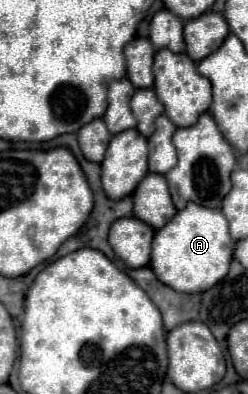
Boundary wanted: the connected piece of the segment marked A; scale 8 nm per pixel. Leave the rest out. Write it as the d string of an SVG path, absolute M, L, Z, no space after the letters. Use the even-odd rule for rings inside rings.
M188 202L188 206L184 210L178 210L164 228L156 230L156 238L152 240L150 268L160 282L164 282L166 286L170 286L176 292L190 294L190 292L204 292L204 290L212 288L216 282L220 282L228 274L230 260L232 260L232 238L228 234L228 220L224 218L224 214L220 210L204 208L194 202Z

